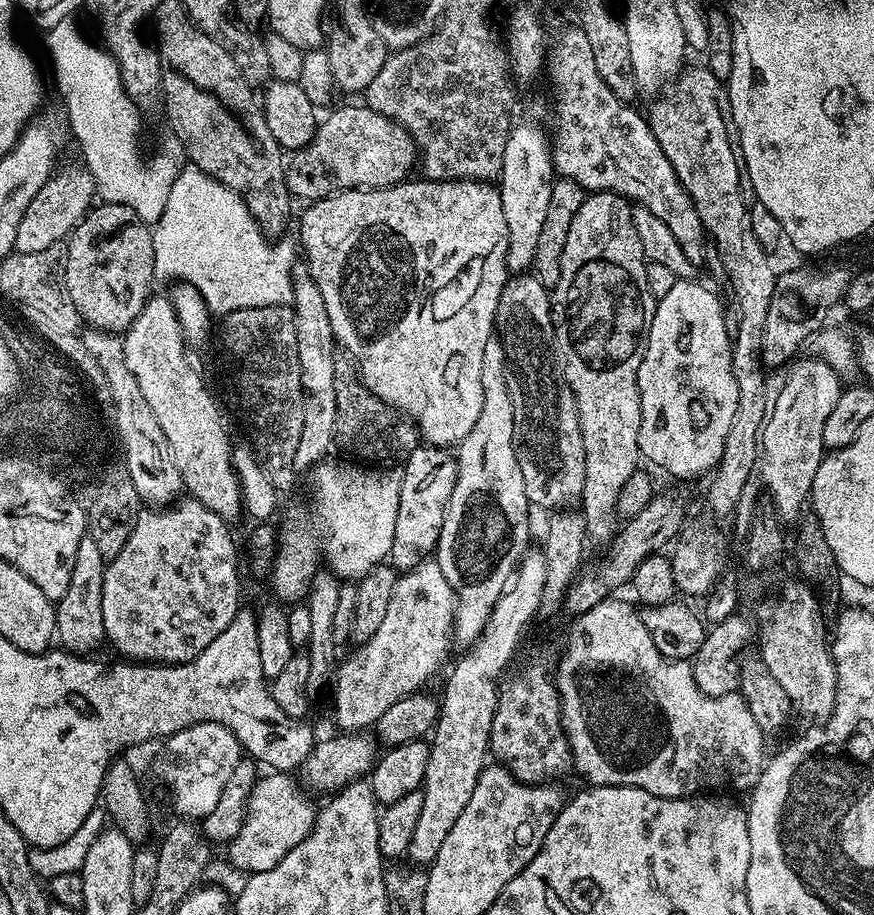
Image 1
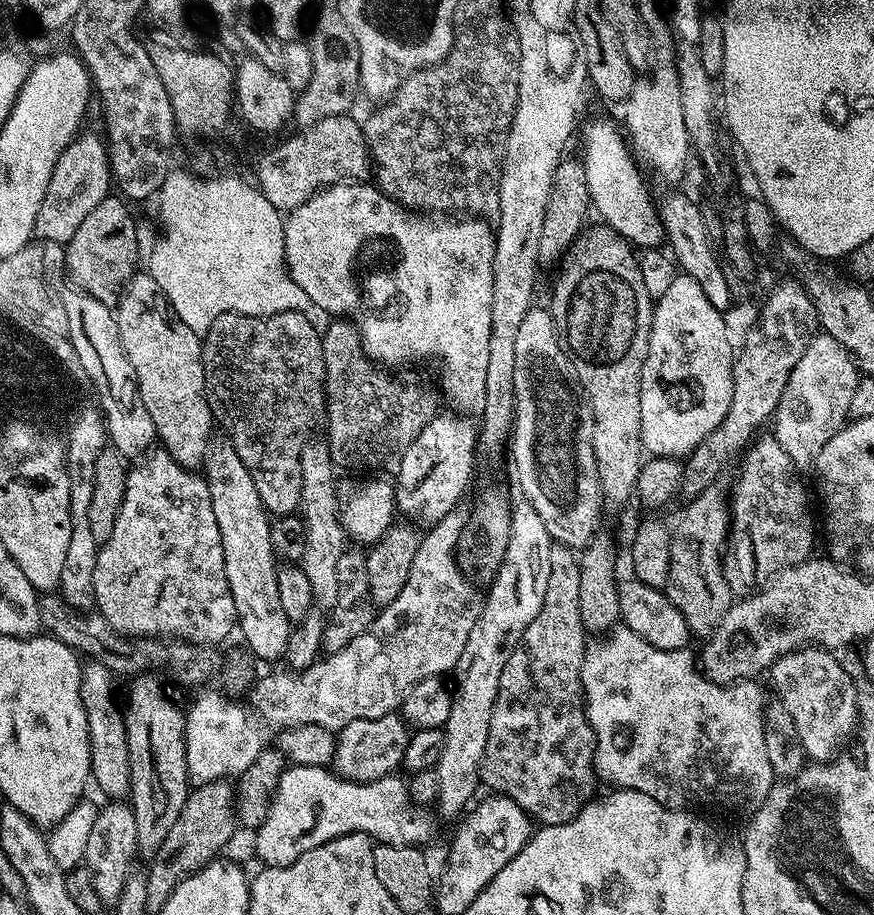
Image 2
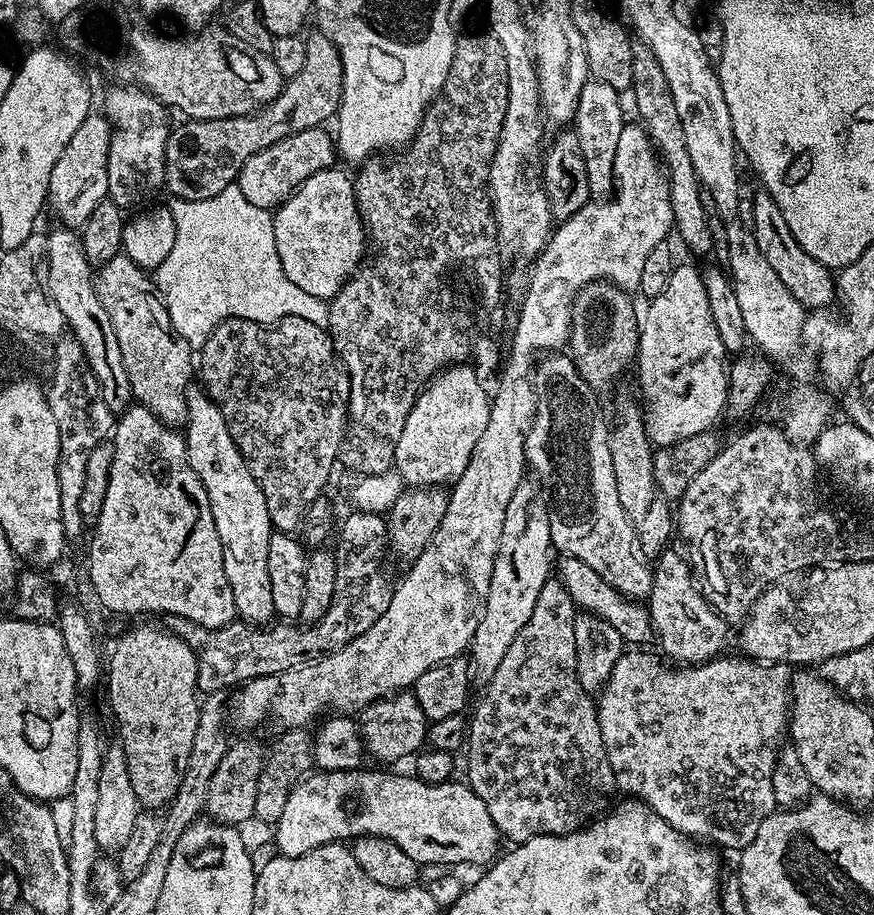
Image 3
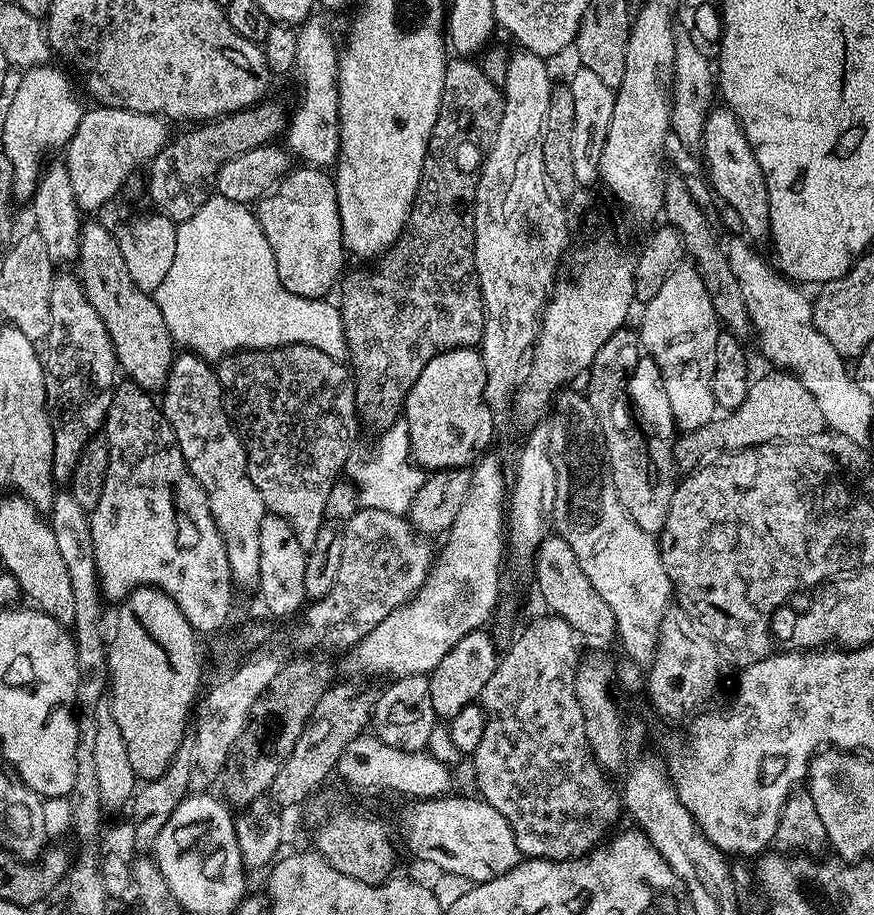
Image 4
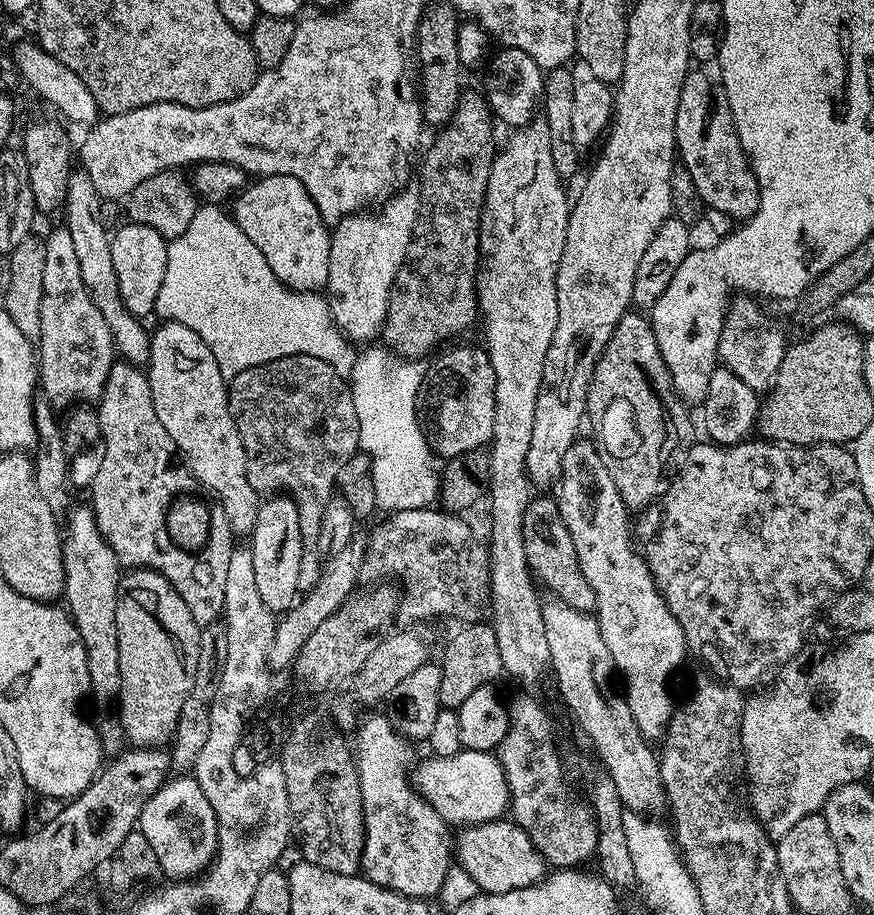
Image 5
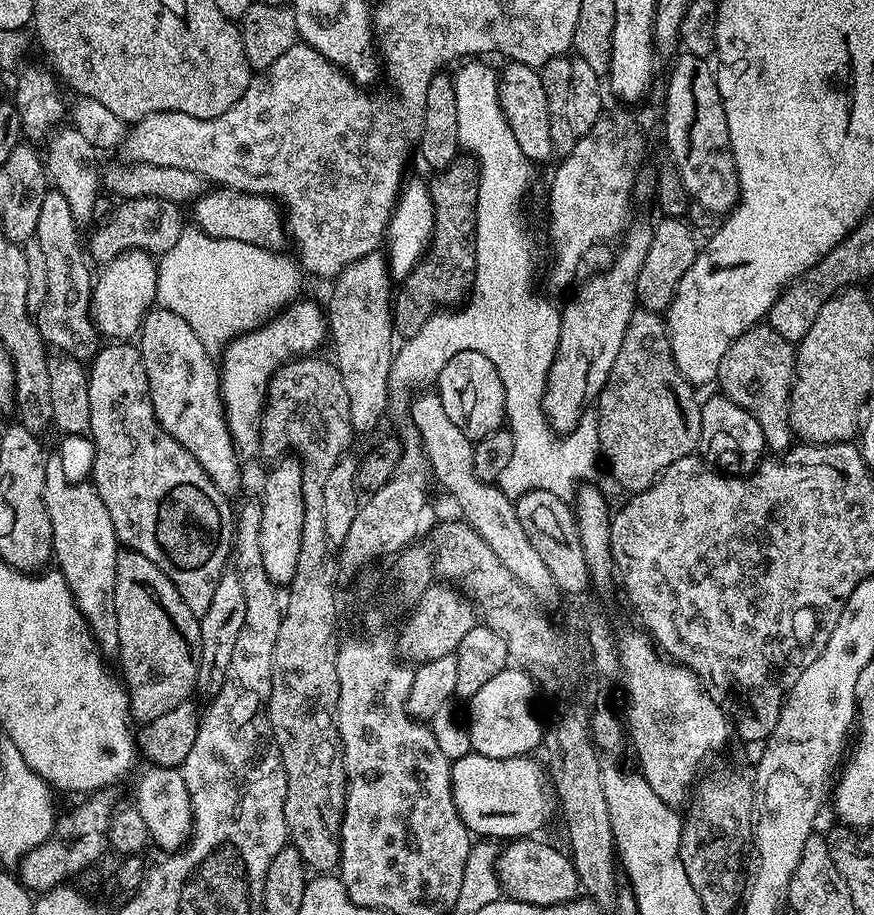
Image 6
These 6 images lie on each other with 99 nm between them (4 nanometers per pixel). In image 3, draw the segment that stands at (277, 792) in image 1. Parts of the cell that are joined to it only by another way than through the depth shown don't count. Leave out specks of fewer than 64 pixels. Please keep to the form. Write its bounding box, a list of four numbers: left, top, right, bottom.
[274,770,502,866]

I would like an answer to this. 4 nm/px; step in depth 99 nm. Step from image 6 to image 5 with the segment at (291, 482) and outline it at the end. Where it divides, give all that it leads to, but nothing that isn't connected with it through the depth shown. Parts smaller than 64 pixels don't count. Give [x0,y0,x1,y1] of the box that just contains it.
[250,494,304,614]

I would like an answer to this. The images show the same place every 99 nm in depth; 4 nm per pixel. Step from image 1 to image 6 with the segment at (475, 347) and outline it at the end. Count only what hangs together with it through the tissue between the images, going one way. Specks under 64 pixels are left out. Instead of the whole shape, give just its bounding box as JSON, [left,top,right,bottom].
[190,190,286,250]

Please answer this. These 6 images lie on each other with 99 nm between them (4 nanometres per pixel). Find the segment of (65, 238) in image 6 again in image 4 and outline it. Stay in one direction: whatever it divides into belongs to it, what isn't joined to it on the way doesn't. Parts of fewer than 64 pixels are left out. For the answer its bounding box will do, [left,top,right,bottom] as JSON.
[42,270,118,486]

